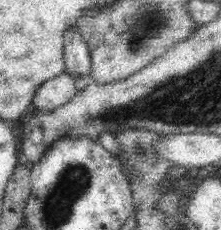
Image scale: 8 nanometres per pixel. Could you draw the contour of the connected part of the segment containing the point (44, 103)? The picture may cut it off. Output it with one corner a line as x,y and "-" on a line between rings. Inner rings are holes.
62,73
39,86
32,98
32,104
35,104
36,110
39,111
54,111
67,104
75,95
73,79

